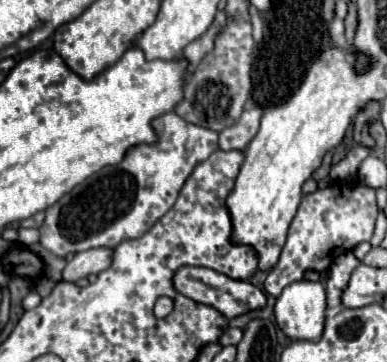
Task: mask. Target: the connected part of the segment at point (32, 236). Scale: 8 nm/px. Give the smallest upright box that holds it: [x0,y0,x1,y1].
[17,228,39,244]

